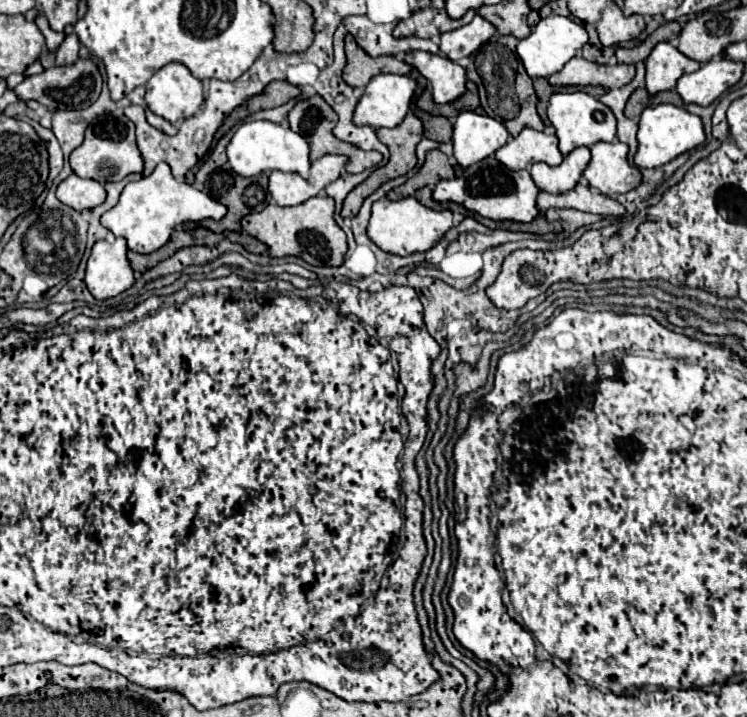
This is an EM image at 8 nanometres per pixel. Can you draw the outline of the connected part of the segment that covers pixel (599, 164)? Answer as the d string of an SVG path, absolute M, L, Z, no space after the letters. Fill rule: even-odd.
M598 142L590 148L592 160L584 170L584 178L590 186L598 188L606 196L624 194L642 184L642 174L628 162L628 146L614 142Z

